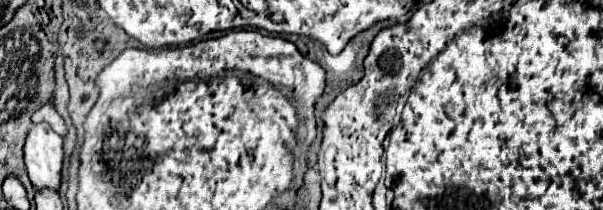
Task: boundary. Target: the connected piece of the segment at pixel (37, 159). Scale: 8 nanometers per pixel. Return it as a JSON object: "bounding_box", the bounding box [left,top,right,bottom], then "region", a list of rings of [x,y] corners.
{"bounding_box":[24,123,64,191],"region":[[[48,123],[30,127],[24,145],[24,161],[34,189],[38,191],[60,189],[62,165],[64,165],[62,137],[56,135]]]}

